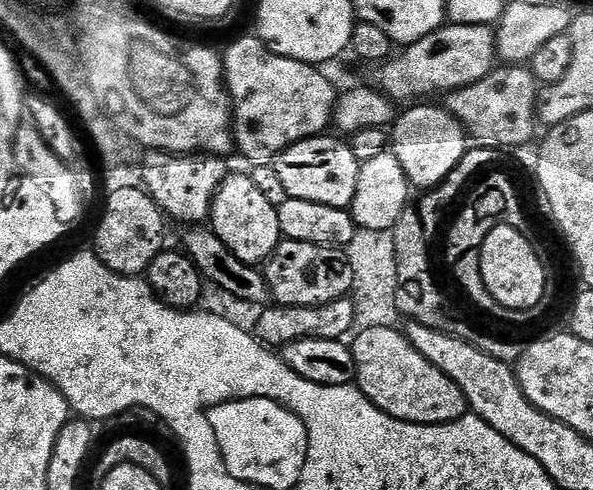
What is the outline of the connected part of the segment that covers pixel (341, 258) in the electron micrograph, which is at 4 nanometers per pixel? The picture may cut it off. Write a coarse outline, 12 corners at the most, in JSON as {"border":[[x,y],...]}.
{"border":[[284,239],[264,265],[282,305],[347,296],[347,254]]}

